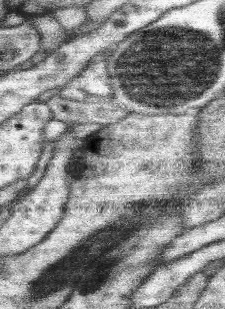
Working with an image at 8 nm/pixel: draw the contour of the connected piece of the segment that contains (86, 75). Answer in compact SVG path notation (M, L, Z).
M104 61L90 63L75 79L75 84L81 92L97 100L112 101L111 84Z

